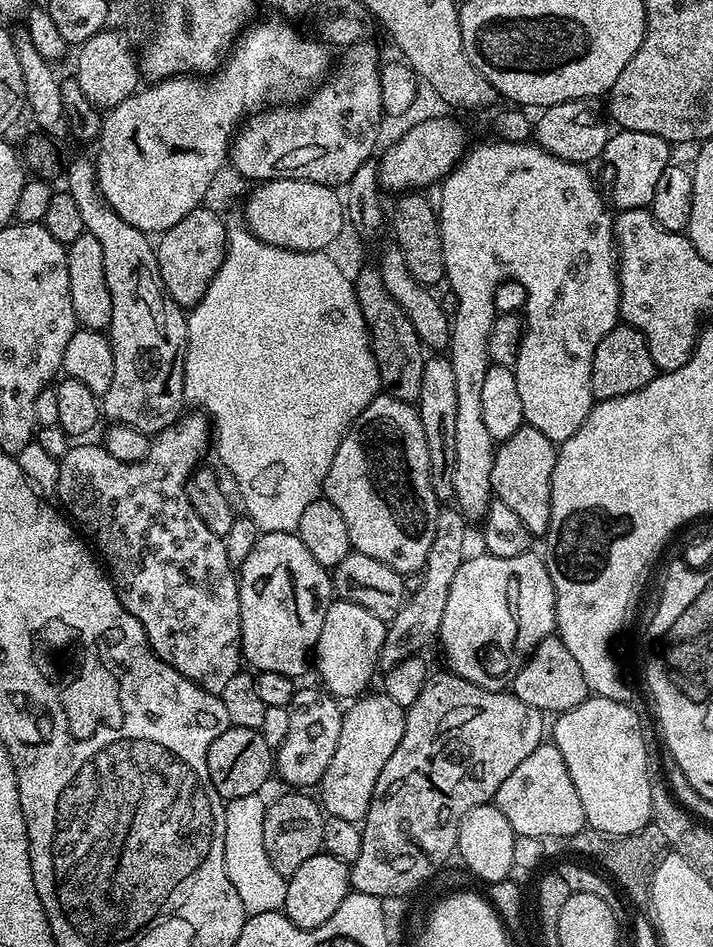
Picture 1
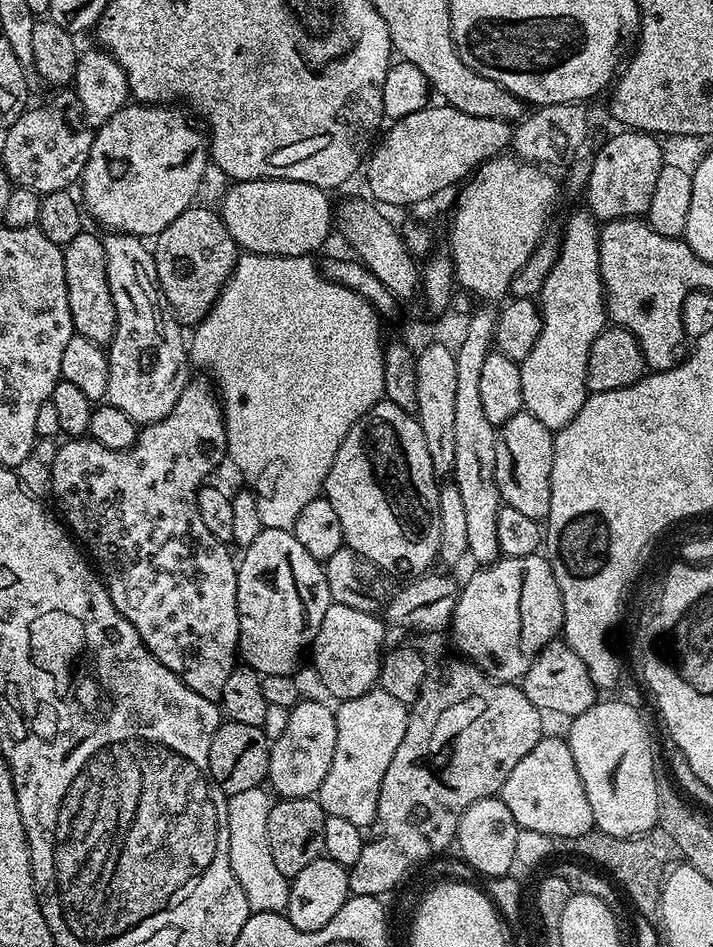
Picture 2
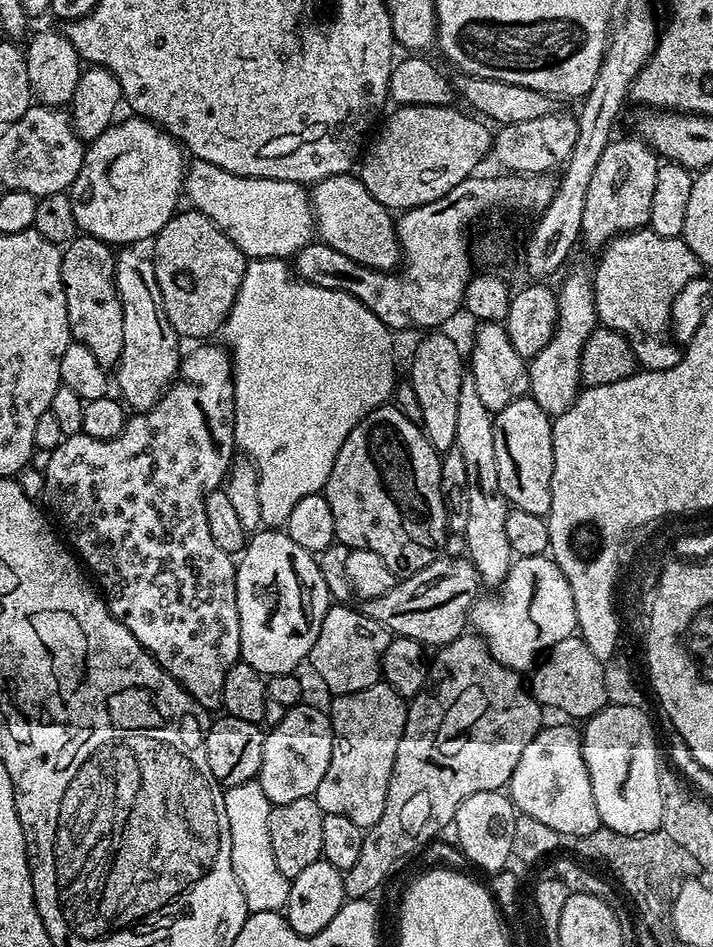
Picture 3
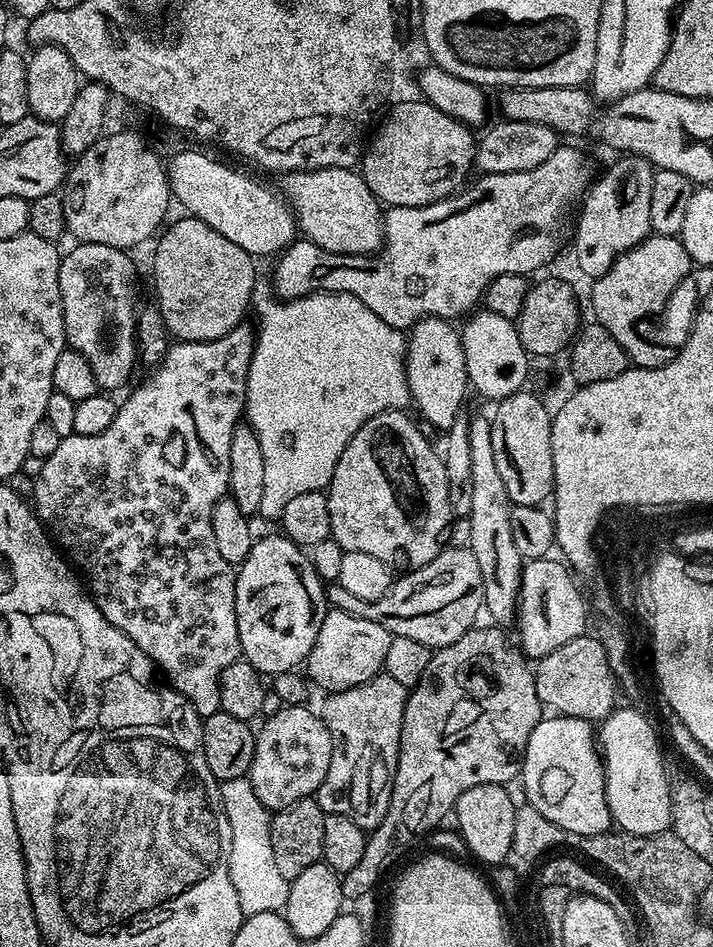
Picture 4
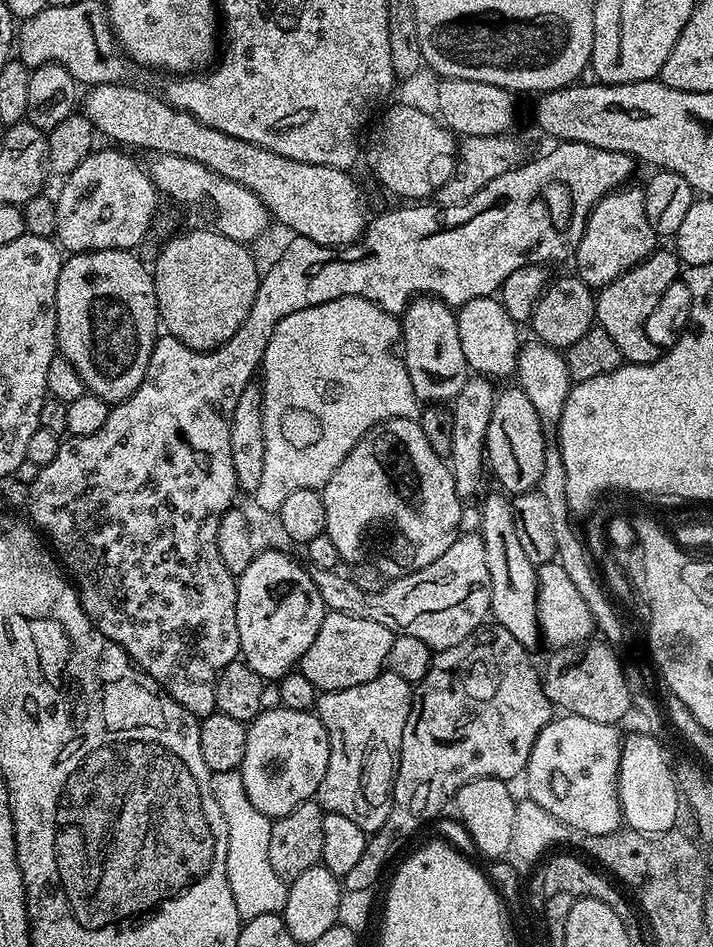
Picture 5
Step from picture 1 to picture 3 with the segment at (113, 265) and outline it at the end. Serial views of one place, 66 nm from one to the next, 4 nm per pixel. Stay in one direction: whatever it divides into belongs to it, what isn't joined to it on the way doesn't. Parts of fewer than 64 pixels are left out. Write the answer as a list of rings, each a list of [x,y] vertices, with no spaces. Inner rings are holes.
[[[120,250],[116,257],[116,293],[122,302],[122,354],[114,366],[114,384],[120,387],[118,396],[129,409],[153,408],[180,371],[181,337],[176,335],[158,290],[158,278],[147,255],[139,256],[136,250]]]

